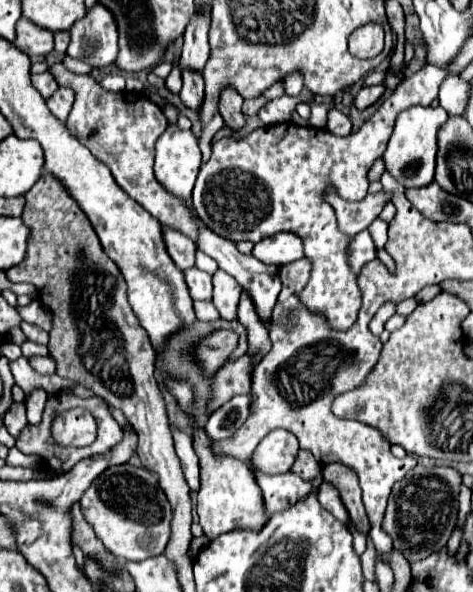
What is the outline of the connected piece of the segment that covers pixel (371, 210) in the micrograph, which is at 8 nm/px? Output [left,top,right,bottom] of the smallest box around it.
[324,190,392,236]

